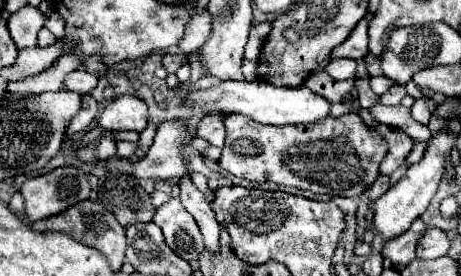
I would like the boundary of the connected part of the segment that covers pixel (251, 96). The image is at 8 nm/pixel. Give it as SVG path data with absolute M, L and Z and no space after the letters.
M223 82L209 90L191 92L183 104L199 108L203 112L223 112L223 114L245 114L261 124L291 124L291 122L315 122L329 116L331 104L319 94L311 92L307 86L289 90L283 86L273 86L269 82Z

